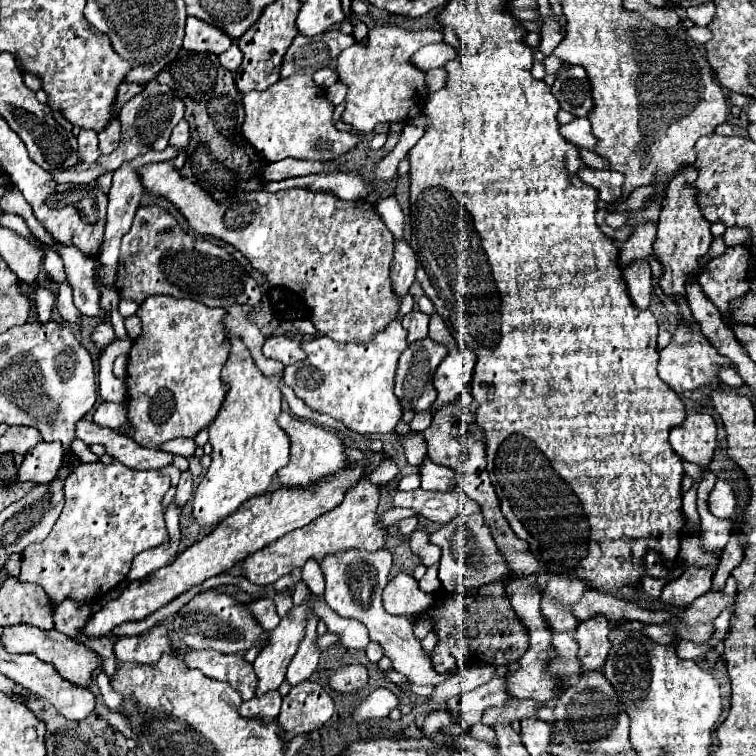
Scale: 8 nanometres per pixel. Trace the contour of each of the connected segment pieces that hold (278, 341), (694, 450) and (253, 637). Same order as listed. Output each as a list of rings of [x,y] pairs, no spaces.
[[[273,335],[265,341],[265,357],[277,359],[283,365],[291,365],[295,361],[305,359],[303,351],[299,349],[299,343],[285,337],[285,335]]]
[[[689,413],[685,421],[671,429],[669,443],[681,459],[691,461],[699,467],[707,467],[715,451],[717,427],[707,413]]]
[[[205,591],[193,597],[175,615],[173,631],[191,649],[215,649],[221,653],[247,651],[263,633],[259,623],[253,619],[253,615],[245,607],[241,607],[233,597],[217,593],[217,591]]]

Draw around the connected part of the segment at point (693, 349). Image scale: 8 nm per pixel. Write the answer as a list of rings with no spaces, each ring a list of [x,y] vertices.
[[[677,295],[673,297],[679,313],[681,313],[681,319],[679,319],[679,325],[677,325],[677,331],[673,333],[673,339],[671,343],[661,351],[661,359],[659,359],[659,377],[675,391],[675,393],[683,393],[683,391],[693,391],[693,389],[699,389],[703,387],[705,383],[711,383],[717,375],[719,375],[719,369],[721,365],[725,367],[733,367],[735,365],[717,353],[717,349],[709,343],[709,339],[701,333],[701,327],[699,323],[693,319],[693,313],[689,309],[689,303],[683,295]]]

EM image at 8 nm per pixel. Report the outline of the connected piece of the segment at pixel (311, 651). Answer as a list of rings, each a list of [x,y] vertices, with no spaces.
[[[311,619],[311,623],[307,625],[307,637],[303,639],[303,643],[299,645],[299,651],[295,653],[295,657],[289,663],[287,669],[287,681],[289,685],[295,685],[303,679],[309,679],[309,675],[315,671],[317,661],[319,661],[319,649],[315,647],[315,627],[317,627],[319,619]]]

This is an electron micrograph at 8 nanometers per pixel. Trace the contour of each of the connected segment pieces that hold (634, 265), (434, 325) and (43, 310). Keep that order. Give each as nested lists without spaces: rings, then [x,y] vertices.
[[[647,259],[631,261],[623,267],[623,279],[631,291],[631,299],[635,299],[637,307],[649,307],[649,299],[653,293],[651,267]]]
[[[433,313],[431,315],[431,321],[429,321],[429,337],[433,341],[437,341],[437,343],[443,343],[443,345],[453,339],[451,331],[445,327],[445,323],[443,323],[443,319],[441,319],[439,313]]]
[[[35,285],[35,305],[37,305],[39,321],[49,321],[49,319],[51,319],[53,303],[55,303],[53,293],[47,291],[47,289],[41,289],[39,285]]]

